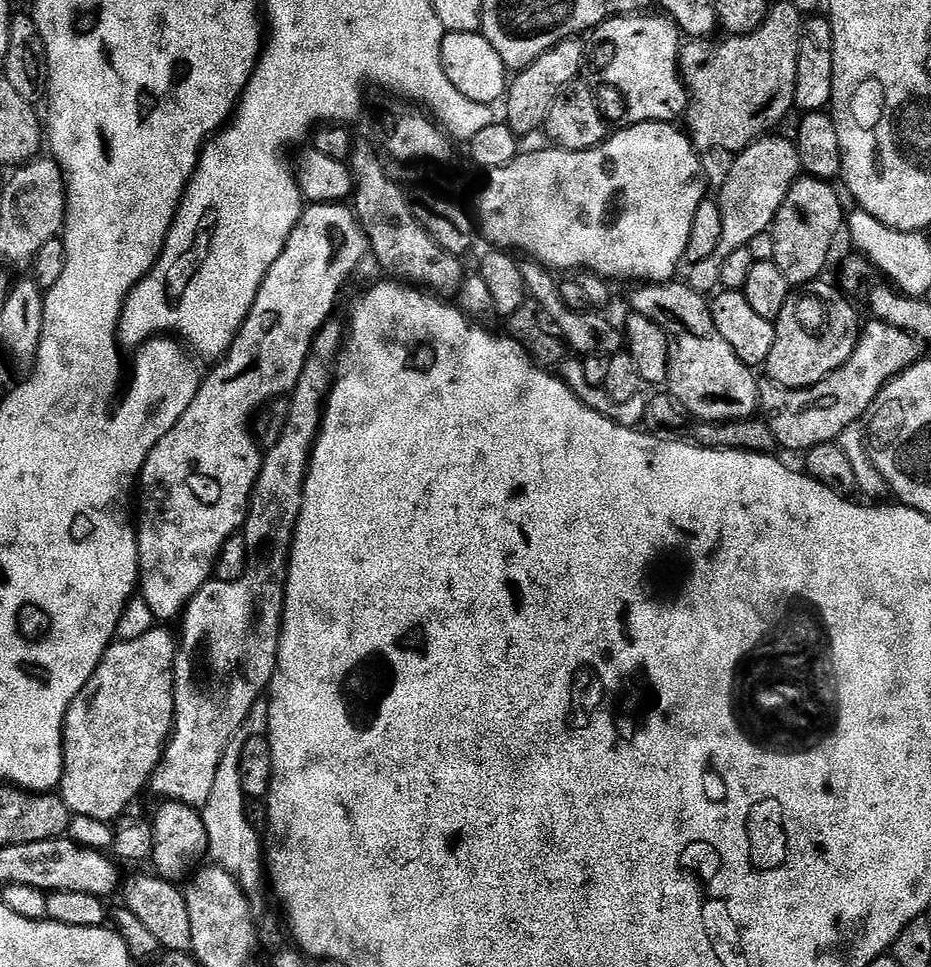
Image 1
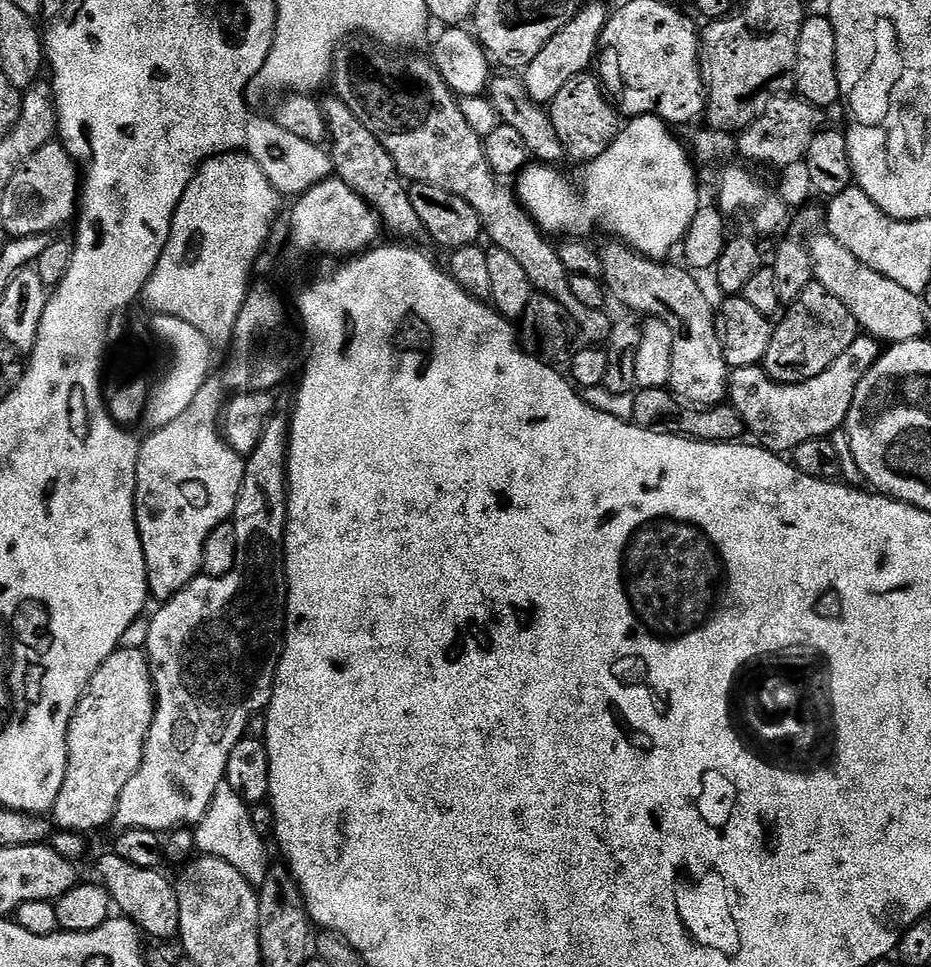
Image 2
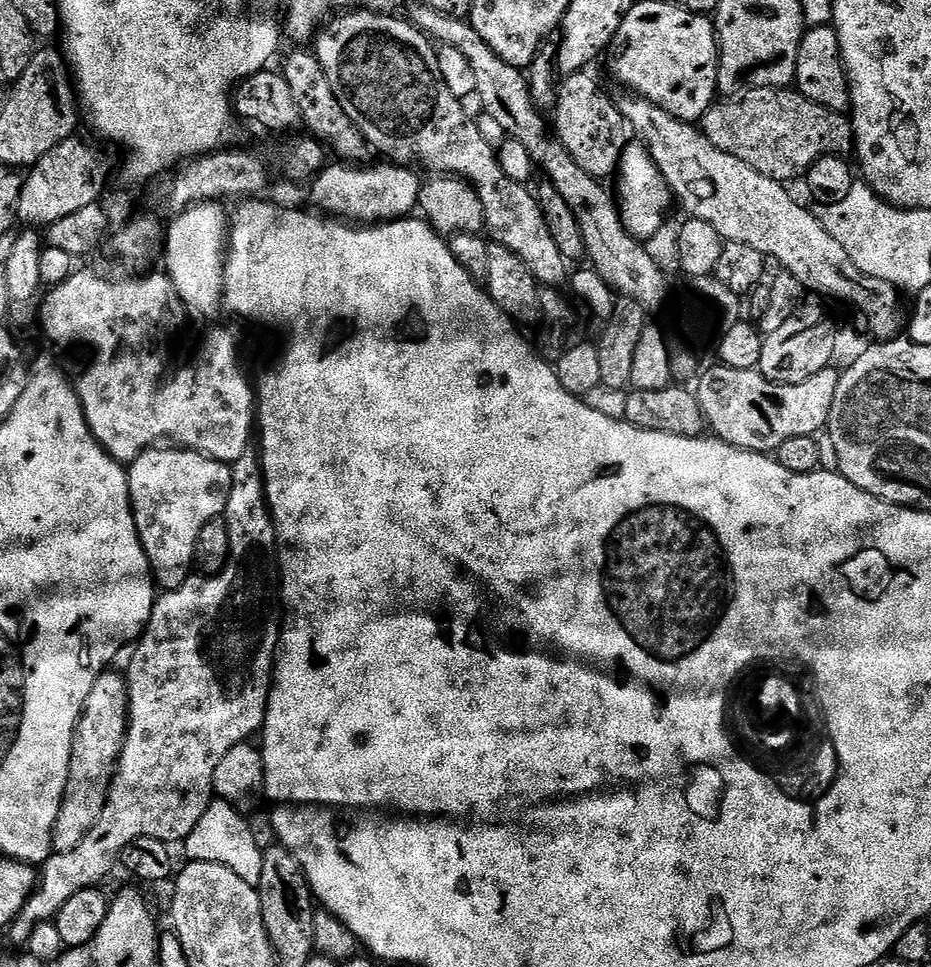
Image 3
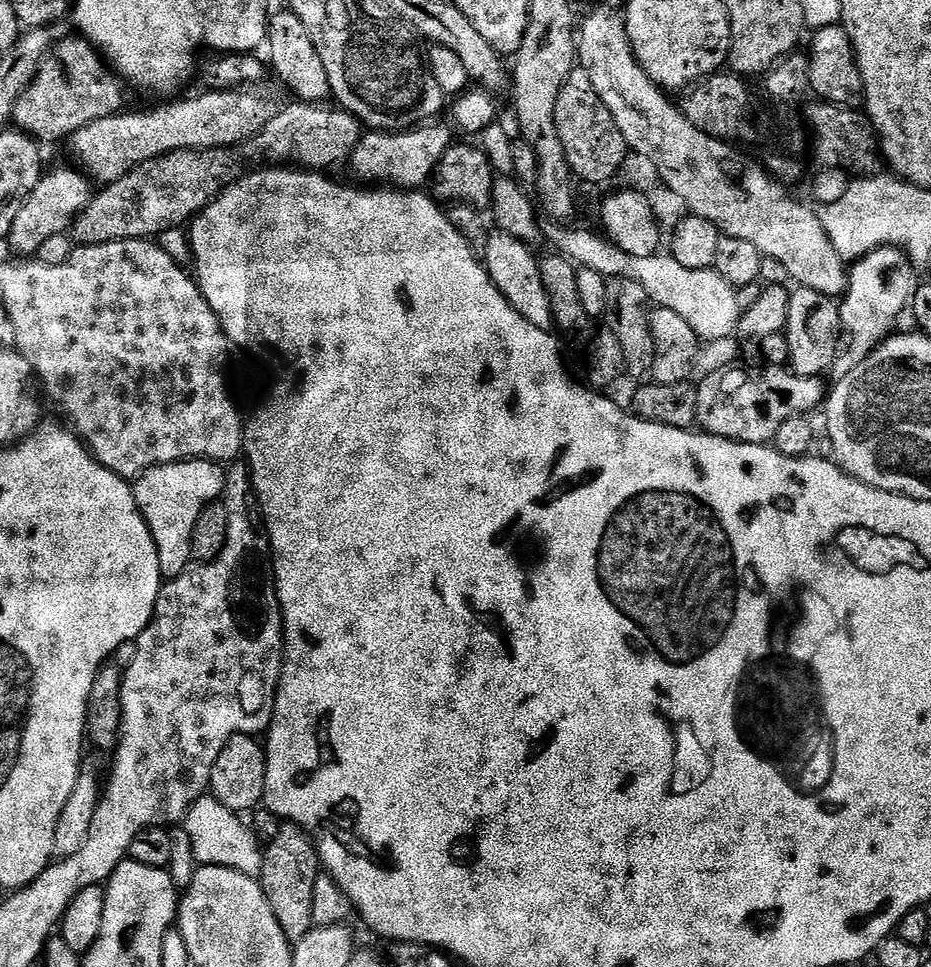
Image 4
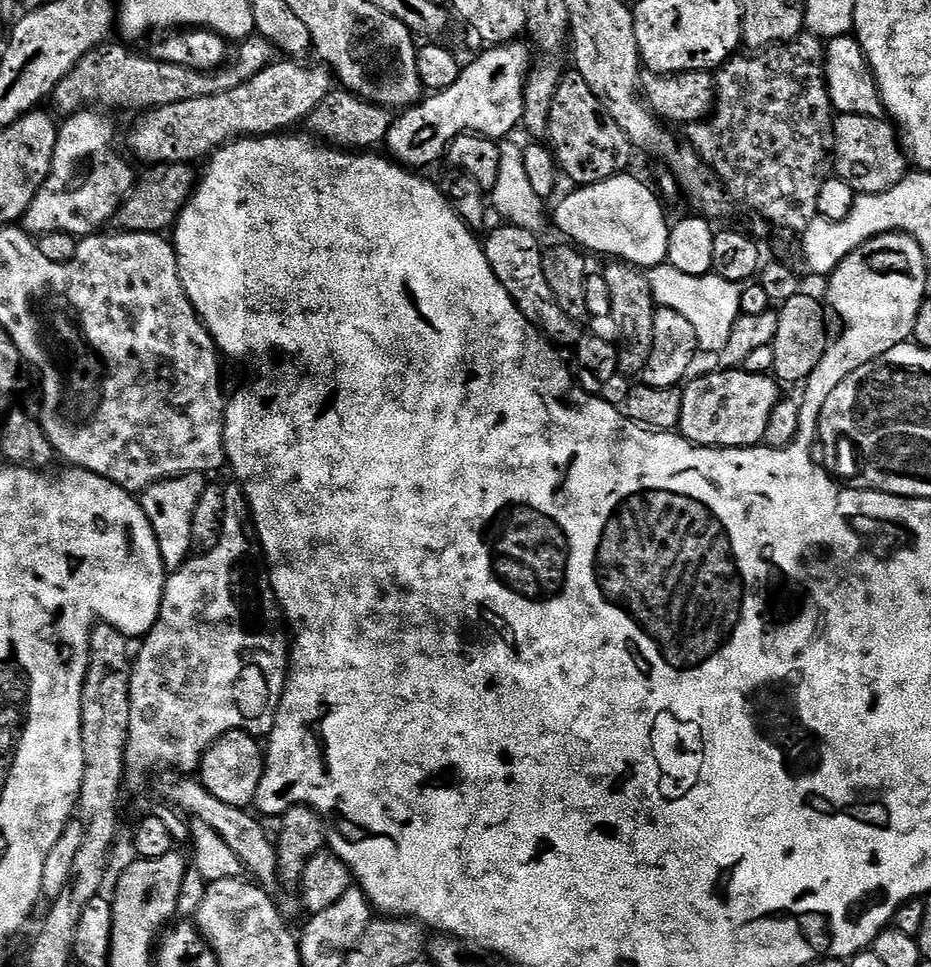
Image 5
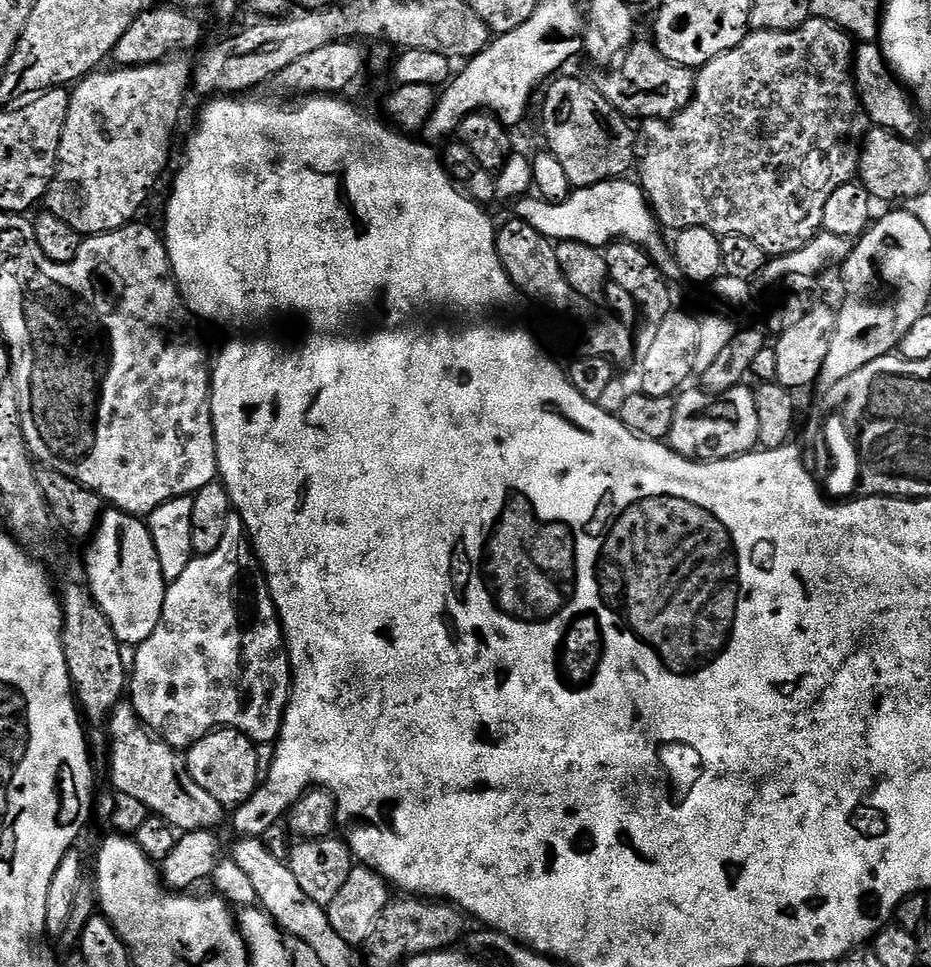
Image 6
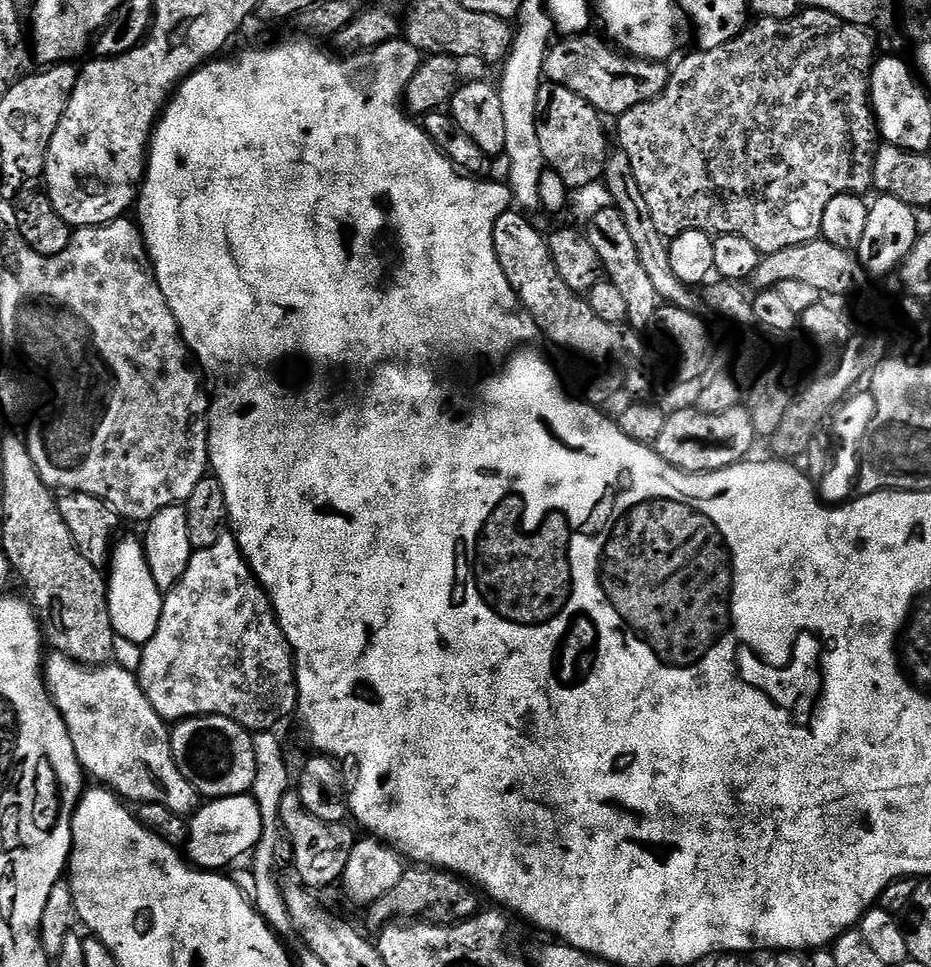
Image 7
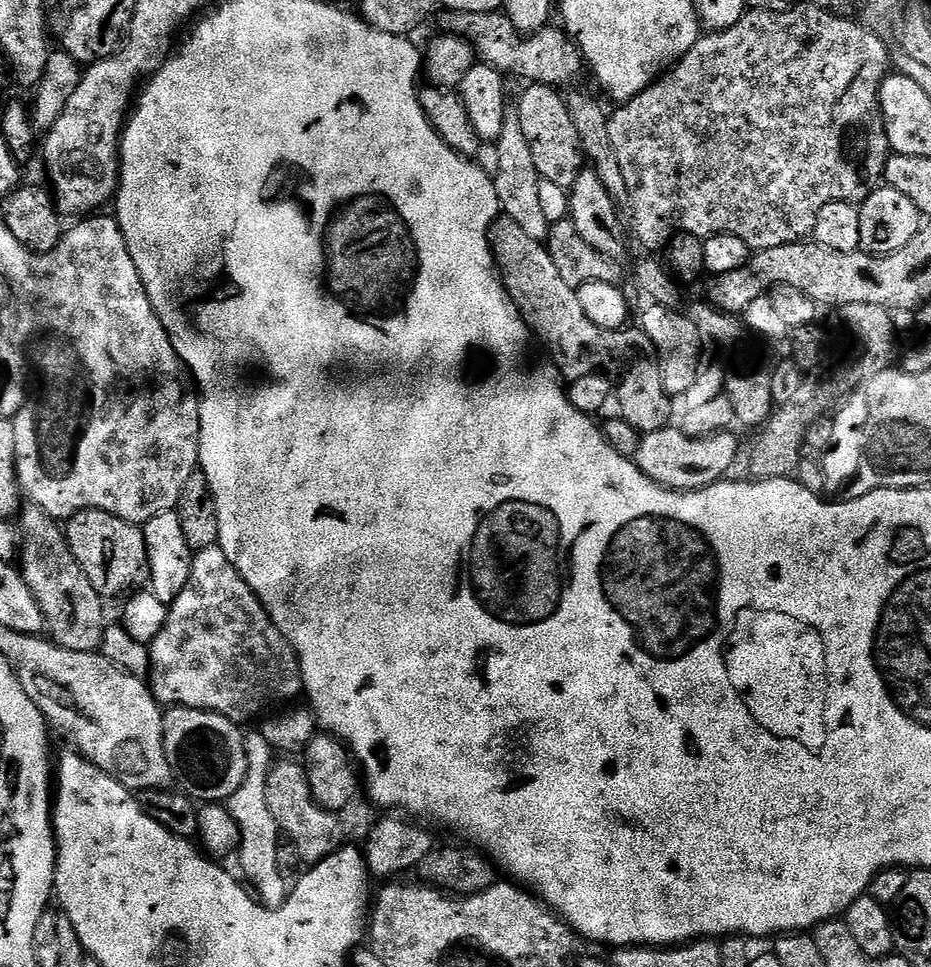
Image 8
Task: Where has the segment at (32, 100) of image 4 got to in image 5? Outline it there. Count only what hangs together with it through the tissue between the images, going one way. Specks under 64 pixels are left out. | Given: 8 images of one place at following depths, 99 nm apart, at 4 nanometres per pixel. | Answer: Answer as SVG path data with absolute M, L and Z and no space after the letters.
M253 34L247 40L239 41L231 53L230 59L223 68L214 72L190 70L190 66L174 66L170 62L158 62L147 55L135 56L123 43L101 46L87 52L70 70L66 78L58 82L50 97L61 117L67 118L81 110L92 110L99 106L104 110L112 108L140 108L151 110L170 106L174 102L190 102L190 98L206 98L214 94L226 94L226 90L234 90L242 86L242 82L250 82L258 70L273 63L274 49L272 43L259 34Z

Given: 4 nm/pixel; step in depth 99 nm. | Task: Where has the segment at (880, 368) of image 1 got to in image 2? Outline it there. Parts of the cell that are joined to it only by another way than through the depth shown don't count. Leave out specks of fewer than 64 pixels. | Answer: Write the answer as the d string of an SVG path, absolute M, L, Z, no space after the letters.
M867 334L857 335L854 343L830 367L801 384L780 384L771 380L760 366L733 368L728 377L727 399L742 416L745 429L750 436L752 432L751 439L759 447L777 454L788 454L802 442L828 438L835 428L843 429L858 384L872 369L881 351L881 341Z

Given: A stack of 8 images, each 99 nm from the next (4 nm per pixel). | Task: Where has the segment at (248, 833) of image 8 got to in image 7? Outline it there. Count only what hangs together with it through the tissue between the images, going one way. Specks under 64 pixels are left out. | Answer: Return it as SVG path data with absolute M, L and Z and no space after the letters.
M275 731L258 732L253 735L254 762L256 763L256 777L251 795L256 797L258 810L262 810L262 822L264 833L256 844L256 851L251 857L250 869L258 884L258 896L254 903L256 913L260 915L267 924L280 930L290 925L290 912L286 910L284 888L276 881L276 847L282 844L282 829L280 822L280 807L282 798L290 791L290 780L288 784L288 764L284 761L284 744L276 737Z

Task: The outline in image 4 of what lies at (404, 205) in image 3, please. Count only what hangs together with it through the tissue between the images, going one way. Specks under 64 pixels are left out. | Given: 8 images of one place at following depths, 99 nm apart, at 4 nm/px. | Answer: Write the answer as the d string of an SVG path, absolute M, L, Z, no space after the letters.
M429 122L406 132L365 131L358 146L352 151L350 165L357 181L372 186L387 186L397 190L420 190L433 179L436 167L454 137L441 122Z

